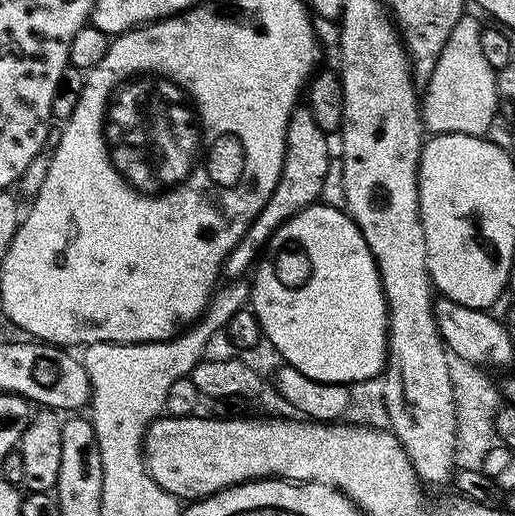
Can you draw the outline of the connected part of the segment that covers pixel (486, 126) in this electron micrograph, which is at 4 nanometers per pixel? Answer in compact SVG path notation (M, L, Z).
M472 16L460 20L436 64L431 82L424 86L420 109L425 129L431 135L463 134L480 138L489 135L489 130L494 126L494 117L499 117L498 74L483 53L483 29L483 23L478 23Z

